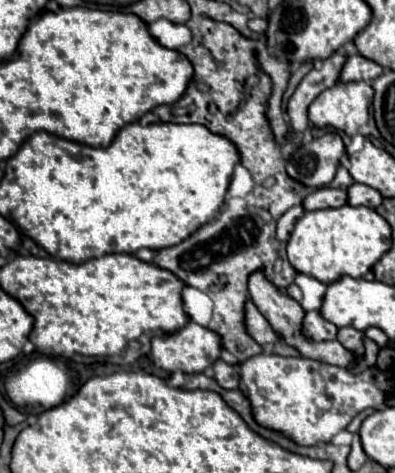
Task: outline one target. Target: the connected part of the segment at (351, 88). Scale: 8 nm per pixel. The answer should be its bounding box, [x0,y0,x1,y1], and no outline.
[308,82,376,136]

